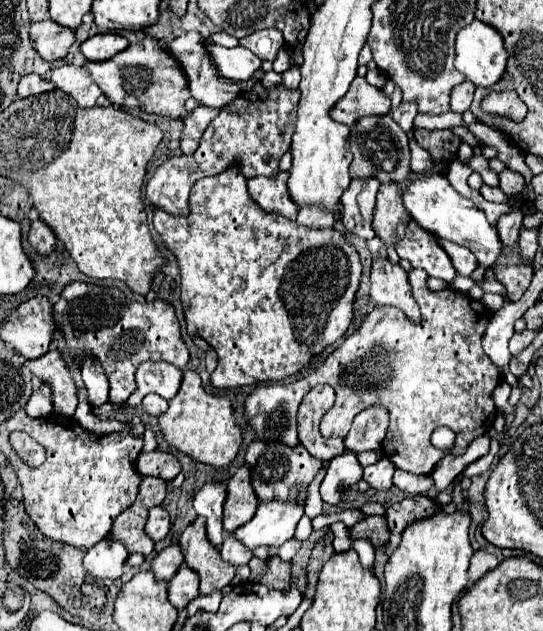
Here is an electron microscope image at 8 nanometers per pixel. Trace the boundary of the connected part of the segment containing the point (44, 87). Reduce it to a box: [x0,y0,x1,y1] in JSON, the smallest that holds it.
[19,75,55,97]

